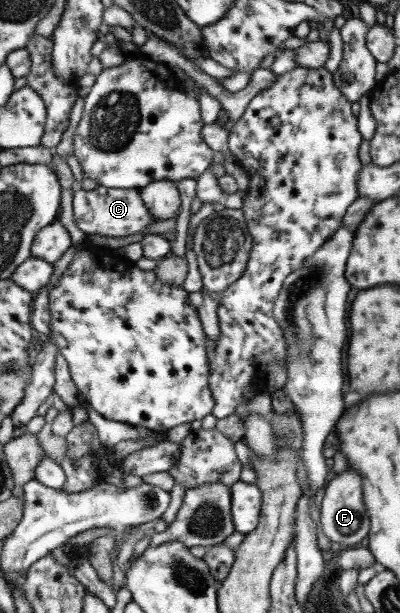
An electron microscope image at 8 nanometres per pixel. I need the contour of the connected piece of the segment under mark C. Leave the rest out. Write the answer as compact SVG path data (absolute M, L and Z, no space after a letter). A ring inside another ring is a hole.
M97 186L92 190L76 188L73 193L73 219L77 227L86 235L102 235L109 237L129 237L156 221L143 201L140 190L117 189Z

